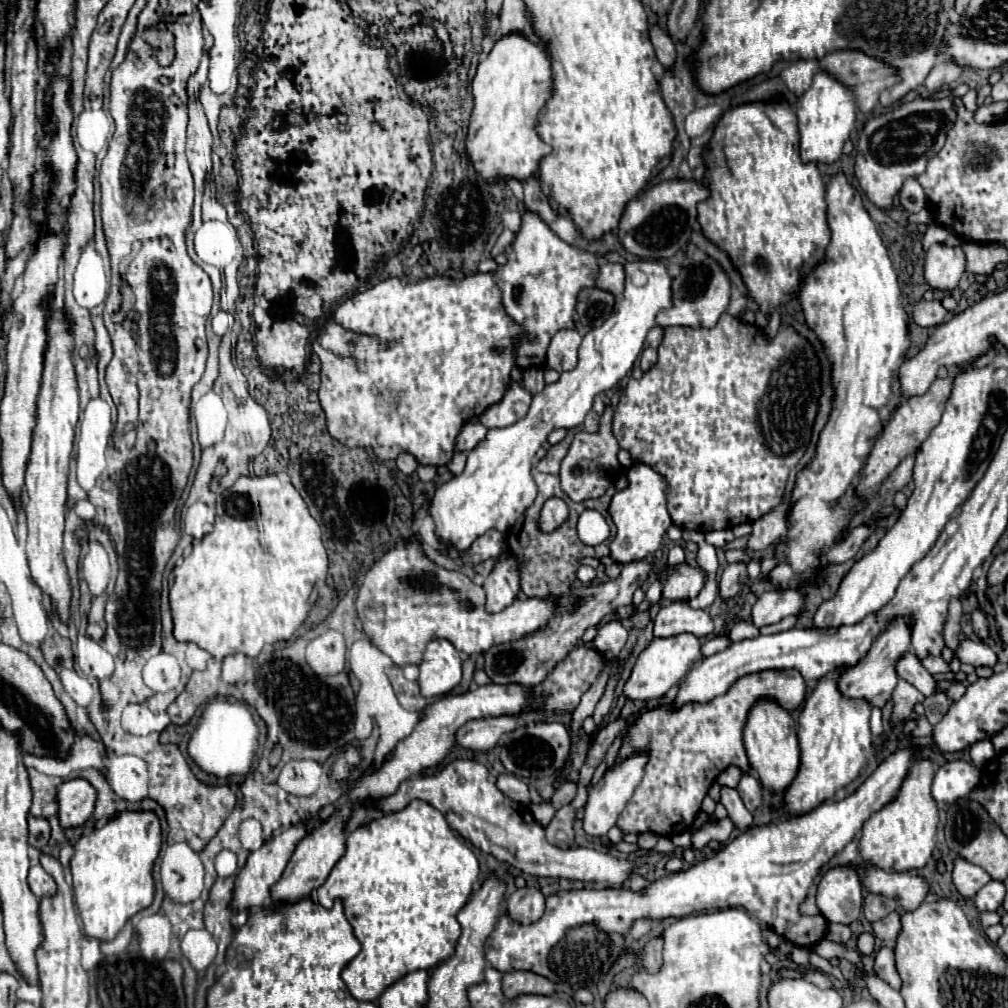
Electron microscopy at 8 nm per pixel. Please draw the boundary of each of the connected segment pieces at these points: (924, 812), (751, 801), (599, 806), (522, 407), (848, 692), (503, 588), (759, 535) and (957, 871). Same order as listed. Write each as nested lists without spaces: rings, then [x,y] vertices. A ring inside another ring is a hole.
[[[930,758],[916,760],[906,774],[896,798],[864,822],[862,838],[858,842],[864,862],[886,872],[906,872],[912,868],[922,868],[928,862],[932,856],[938,826],[938,806],[930,794],[934,772],[936,766]]]
[[[750,774],[742,776],[738,786],[736,786],[736,790],[738,790],[744,806],[750,812],[754,812],[762,804],[762,788],[760,788],[760,782],[754,776],[750,776]]]
[[[638,754],[638,756],[632,756],[632,758],[626,758],[622,760],[620,764],[616,764],[614,768],[606,770],[606,774],[602,776],[602,780],[592,786],[592,790],[588,792],[588,802],[586,802],[586,808],[584,808],[584,832],[586,834],[592,834],[592,836],[604,836],[618,820],[620,812],[624,810],[626,802],[630,800],[634,788],[638,786],[638,782],[642,780],[642,774],[644,774],[644,766],[648,762],[648,756],[646,754]]]
[[[510,382],[504,398],[490,406],[482,416],[480,422],[486,428],[504,428],[510,426],[512,422],[518,422],[520,418],[524,418],[524,414],[528,414],[532,404],[532,394],[528,390],[524,390],[518,382]]]
[[[898,616],[894,618],[888,628],[884,628],[872,648],[868,650],[866,658],[862,658],[856,666],[848,668],[842,678],[840,678],[840,692],[848,698],[866,698],[870,700],[874,706],[882,708],[890,698],[892,698],[892,690],[898,684],[898,674],[896,674],[896,662],[900,658],[904,658],[910,652],[910,640],[912,640],[912,620],[908,616]]]
[[[506,550],[502,552],[502,560],[486,578],[484,590],[488,596],[486,600],[488,612],[500,612],[502,608],[510,606],[516,600],[516,594],[520,590],[520,572],[516,560]]]
[[[784,498],[778,508],[774,508],[770,514],[762,516],[752,524],[752,536],[748,542],[750,550],[762,550],[786,538],[786,514],[788,514],[789,504],[789,498]],[[776,518],[784,518],[784,522]]]
[[[962,858],[956,860],[954,864],[954,872],[952,872],[952,880],[958,888],[958,892],[964,898],[972,898],[982,886],[986,886],[990,882],[990,876],[986,870],[982,870],[980,866],[974,866]]]

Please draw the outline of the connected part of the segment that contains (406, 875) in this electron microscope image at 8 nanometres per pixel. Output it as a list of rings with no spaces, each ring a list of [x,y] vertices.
[[[412,800],[404,810],[400,812],[394,812],[394,814],[388,814],[388,816],[382,816],[378,820],[372,820],[370,824],[364,824],[360,828],[356,828],[354,832],[348,834],[346,838],[346,854],[338,860],[338,864],[332,868],[328,880],[314,892],[316,900],[324,906],[324,908],[330,908],[332,902],[336,898],[340,898],[344,902],[344,914],[348,918],[348,922],[352,924],[352,930],[354,930],[354,936],[358,938],[358,942],[362,944],[362,950],[360,954],[348,962],[348,966],[342,970],[342,980],[346,982],[350,994],[356,998],[356,1000],[376,1000],[390,984],[394,984],[396,980],[404,978],[404,974],[410,974],[414,970],[432,970],[436,968],[438,964],[442,964],[444,960],[448,960],[454,952],[456,952],[456,942],[460,938],[460,924],[456,920],[456,914],[468,904],[470,896],[476,892],[476,886],[478,886],[478,876],[480,876],[480,866],[478,866],[478,858],[474,856],[474,852],[466,846],[466,842],[448,826],[444,814],[440,814],[436,808],[432,808],[430,804],[422,802],[422,800]]]

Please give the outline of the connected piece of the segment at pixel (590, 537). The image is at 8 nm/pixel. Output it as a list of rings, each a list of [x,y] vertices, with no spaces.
[[[584,510],[580,514],[580,520],[578,520],[578,536],[584,544],[596,546],[610,536],[610,528],[600,512]]]

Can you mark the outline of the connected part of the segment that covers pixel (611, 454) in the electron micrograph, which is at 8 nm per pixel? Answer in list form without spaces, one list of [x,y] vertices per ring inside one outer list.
[[[606,406],[600,418],[598,432],[578,432],[562,462],[562,468],[560,468],[562,490],[570,496],[570,500],[584,502],[588,498],[602,496],[602,490],[608,488],[622,474],[622,466],[618,462],[618,450],[620,446],[612,434],[612,408]]]

